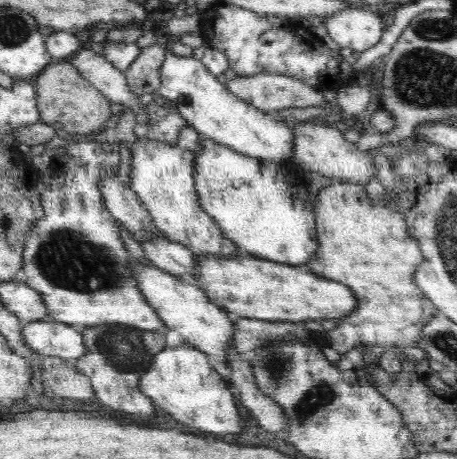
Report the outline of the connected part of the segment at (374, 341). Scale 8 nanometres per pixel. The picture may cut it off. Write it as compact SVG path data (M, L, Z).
M333 183L329 188L319 191L315 204L315 230L319 247L313 257L309 258L311 272L349 286L357 297L355 310L339 318L338 326L326 332L331 348L339 354L345 354L359 345L378 345L387 349L393 346L417 348L421 340L421 330L440 312L414 283L414 272L423 262L423 253L419 249L418 241L407 231L407 221L403 213L387 207L383 199L377 204L371 203L364 185Z

